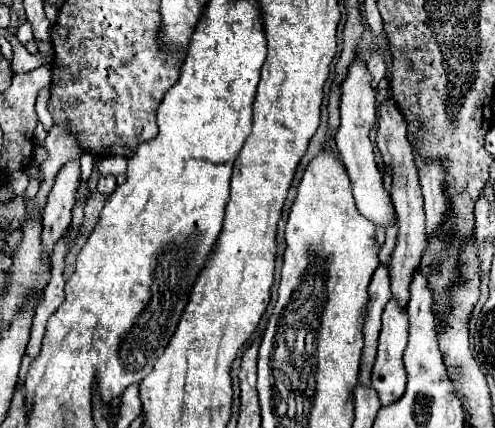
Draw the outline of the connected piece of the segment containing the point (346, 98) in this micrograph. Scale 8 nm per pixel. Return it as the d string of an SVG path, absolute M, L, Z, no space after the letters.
M354 60L348 66L348 76L342 82L340 112L342 112L342 122L340 122L340 128L334 140L338 146L340 158L350 176L350 186L352 186L352 194L356 200L356 208L364 218L368 218L376 226L388 228L394 222L396 214L394 214L390 194L384 190L382 174L374 162L374 146L370 142L370 128L376 122L376 92L372 88L372 74L368 72L366 62L362 60Z

